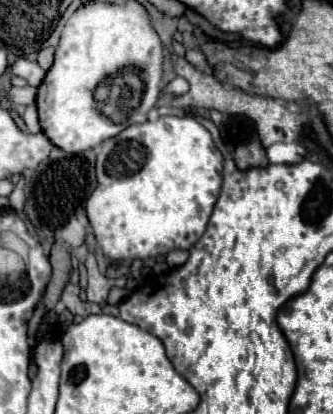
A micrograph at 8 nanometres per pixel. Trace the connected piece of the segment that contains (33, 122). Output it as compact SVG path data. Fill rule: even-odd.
M28 105L26 111L24 111L24 123L28 129L40 129L38 125L38 113L36 113L36 105Z

